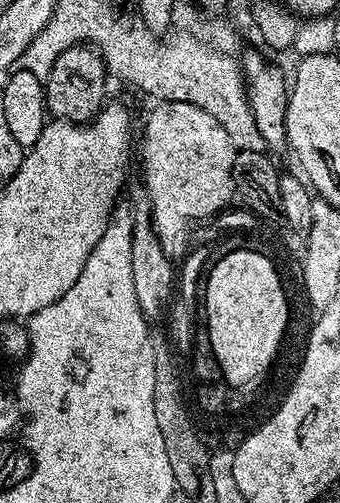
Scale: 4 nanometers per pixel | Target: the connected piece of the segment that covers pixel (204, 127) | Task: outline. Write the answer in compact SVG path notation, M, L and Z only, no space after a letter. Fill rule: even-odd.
M159 101L155 109L146 117L146 130L142 133L142 157L146 160L145 196L153 209L153 223L160 231L162 244L174 245L177 240L177 225L187 217L210 213L218 205L226 205L235 200L232 163L236 152L228 131L208 111L200 111L188 103L179 101Z

